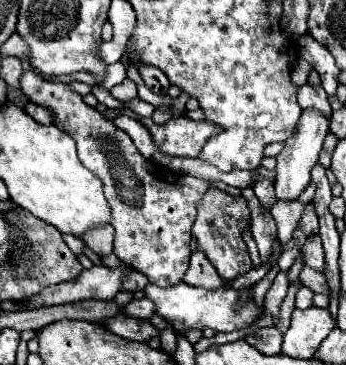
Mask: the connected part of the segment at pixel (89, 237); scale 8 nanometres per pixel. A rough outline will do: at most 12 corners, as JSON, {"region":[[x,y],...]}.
{"region":[[102,226],[82,238],[98,256],[112,254],[114,228]]}

